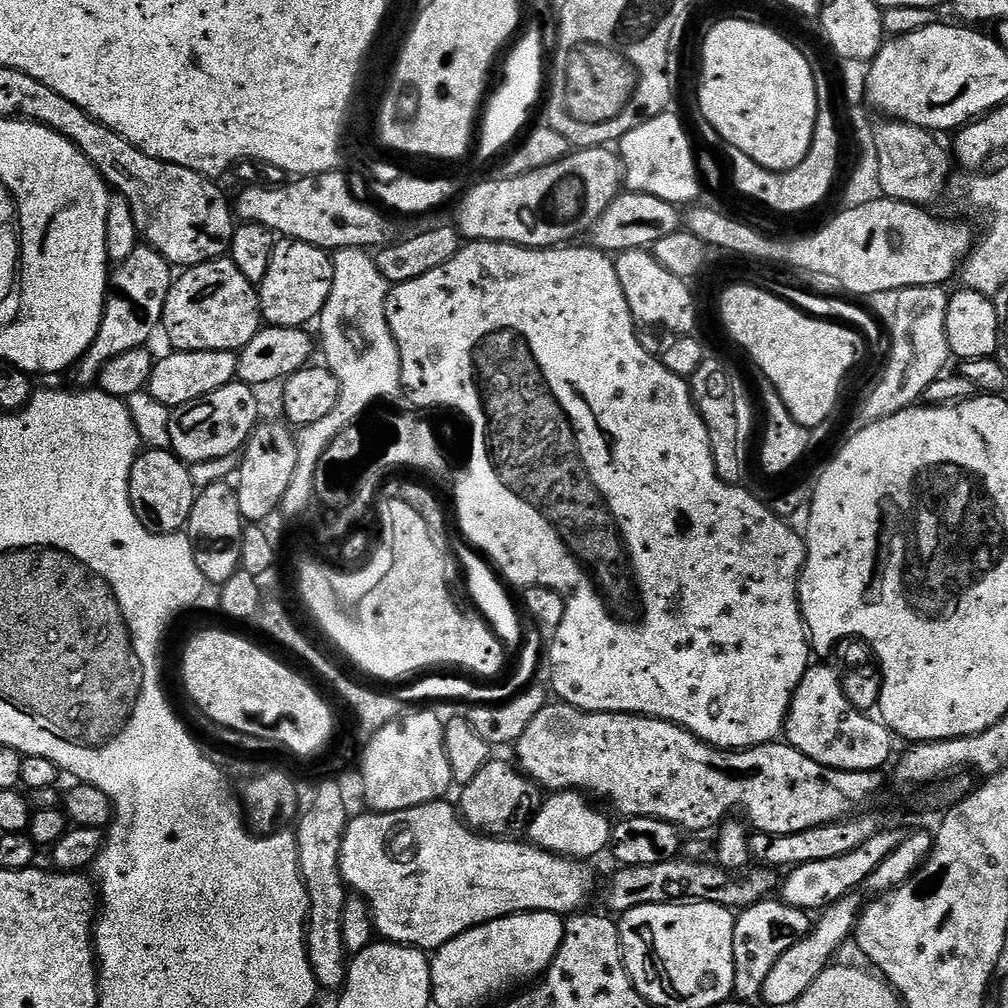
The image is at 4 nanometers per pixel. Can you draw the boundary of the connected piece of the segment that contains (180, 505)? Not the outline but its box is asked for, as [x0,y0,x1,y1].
[130,450,198,536]

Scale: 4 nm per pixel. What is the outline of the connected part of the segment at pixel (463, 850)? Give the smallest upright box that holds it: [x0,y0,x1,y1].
[340,799,592,950]

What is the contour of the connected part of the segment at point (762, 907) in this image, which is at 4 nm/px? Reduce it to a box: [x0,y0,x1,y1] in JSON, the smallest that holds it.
[732,898,814,1000]

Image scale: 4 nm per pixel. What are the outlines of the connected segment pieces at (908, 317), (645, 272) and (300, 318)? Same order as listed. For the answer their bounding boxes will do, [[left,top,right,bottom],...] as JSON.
[[856,286,950,429],[615,248,696,353],[258,239,332,328]]

